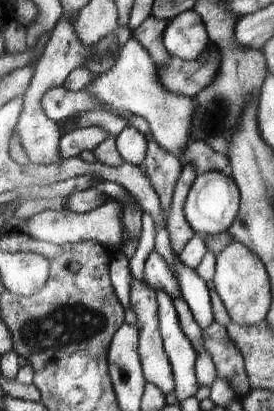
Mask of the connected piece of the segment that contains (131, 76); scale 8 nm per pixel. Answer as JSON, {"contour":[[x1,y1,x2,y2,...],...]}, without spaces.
{"contour":[[130,37,118,49,115,65,107,73,95,76,88,85,88,92,104,106,103,110,123,112,145,118,150,134,165,151,181,159,189,135,194,101,188,97,170,94,159,83,157,65,149,52,135,38]]}

